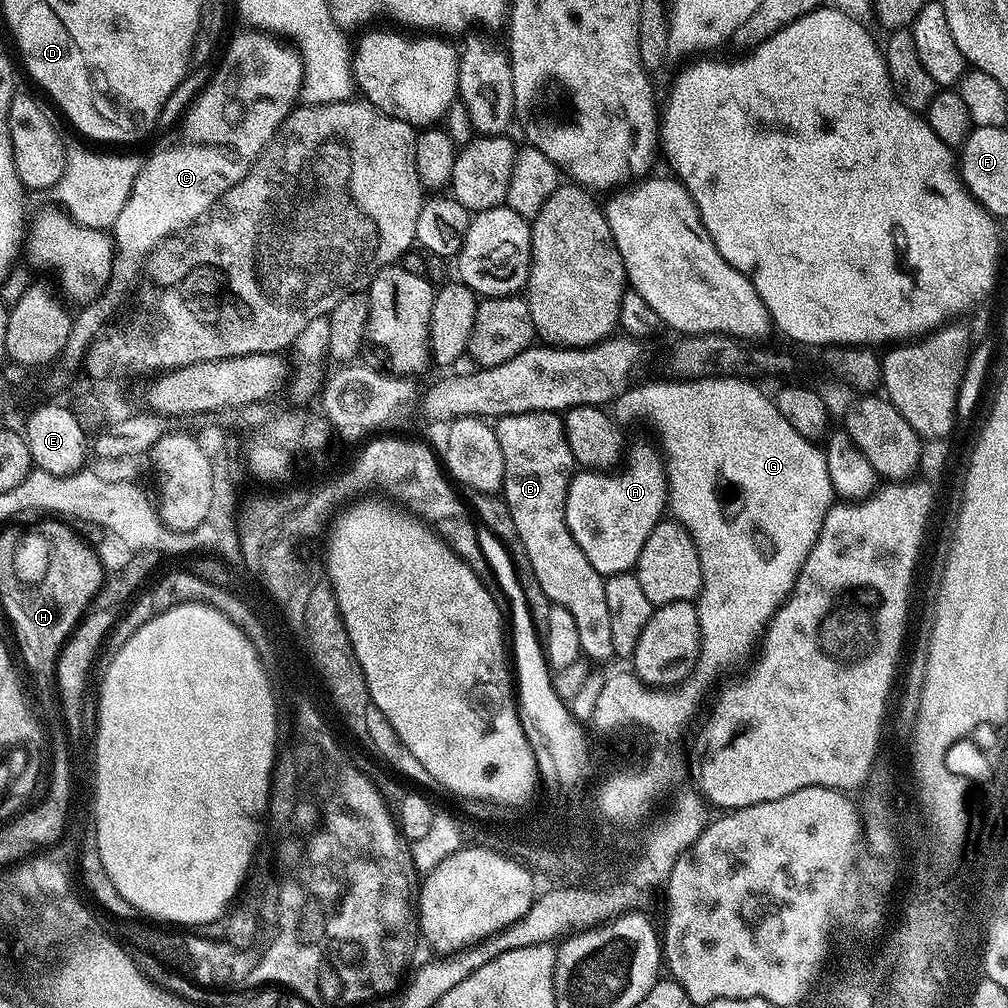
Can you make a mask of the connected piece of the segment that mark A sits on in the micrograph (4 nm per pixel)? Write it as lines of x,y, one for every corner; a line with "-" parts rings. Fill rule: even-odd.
640,440
637,444
627,445
622,466
615,470
580,470
573,475
566,494
564,521
574,542
578,542
582,554
586,554
590,566
594,566
594,570
598,570
601,576
607,578
635,569
638,554
642,554
642,546
646,546
646,538
650,538
650,530
654,530
654,526
659,524
665,515
667,502
668,474
661,449
655,443
652,445

